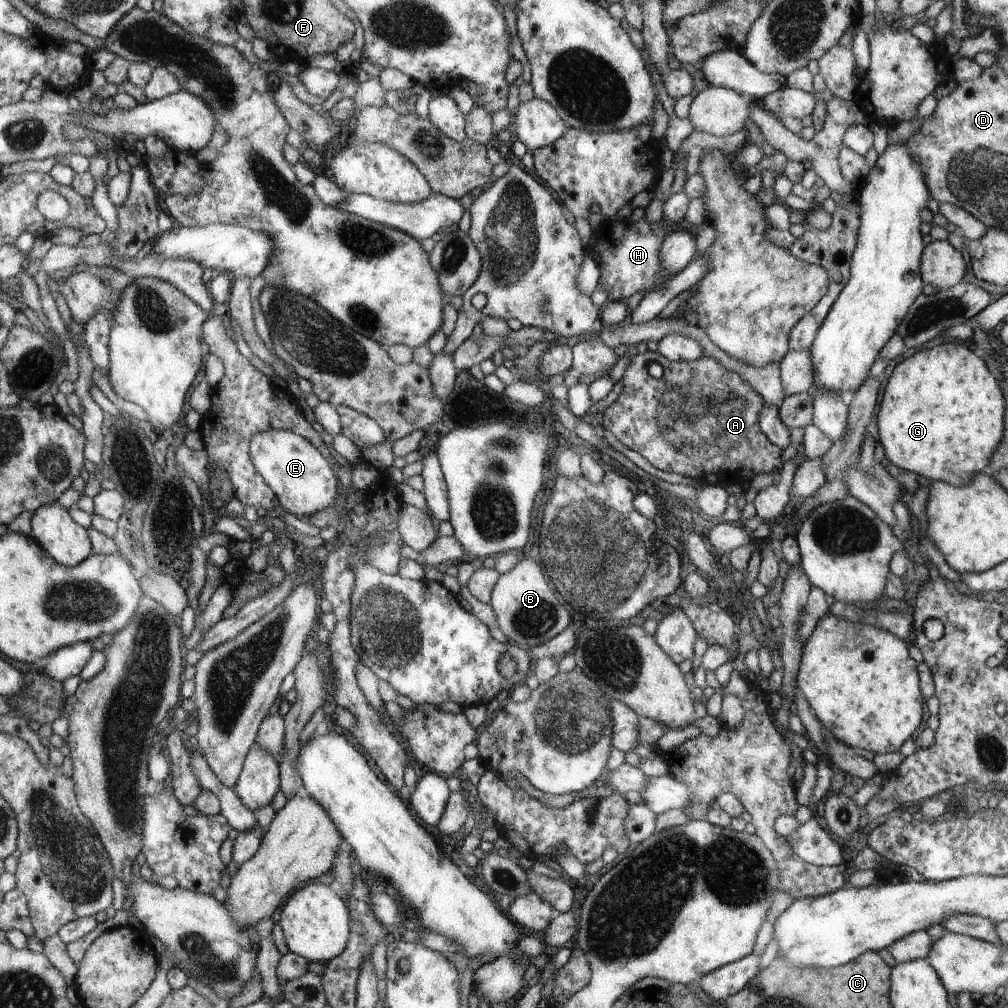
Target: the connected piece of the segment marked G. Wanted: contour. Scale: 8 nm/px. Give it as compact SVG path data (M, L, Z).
M943 343L920 350L895 366L876 416L878 436L886 460L897 470L914 472L926 484L944 481L960 488L970 484L976 473L982 473L989 466L990 458L1007 429L1005 410L1002 390L986 362L962 344Z

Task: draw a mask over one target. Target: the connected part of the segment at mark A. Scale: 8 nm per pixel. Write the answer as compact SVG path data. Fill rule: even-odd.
M658 351L637 354L623 374L623 390L602 416L602 426L622 445L641 454L659 470L675 472L708 485L748 484L756 476L781 472L782 452L760 428L760 411L766 401L747 380L730 372L719 360L701 356L693 361L672 362ZM659 362L664 368L660 379L648 373L648 364Z

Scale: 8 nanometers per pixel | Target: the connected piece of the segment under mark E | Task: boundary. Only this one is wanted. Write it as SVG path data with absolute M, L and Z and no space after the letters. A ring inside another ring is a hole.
M268 428L252 439L251 456L259 472L275 491L279 506L299 520L307 521L312 514L336 504L336 474L320 450L303 436L288 430Z

